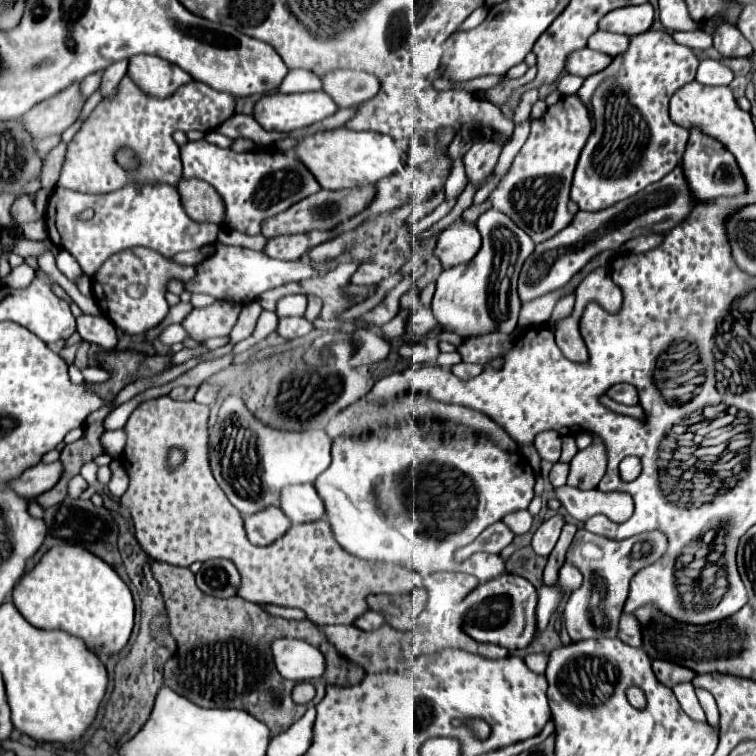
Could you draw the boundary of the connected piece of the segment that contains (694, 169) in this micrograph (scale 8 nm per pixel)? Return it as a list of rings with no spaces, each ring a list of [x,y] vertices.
[[[689,129],[689,143],[683,155],[683,171],[687,175],[693,195],[699,199],[737,197],[745,193],[745,177],[741,175],[735,157],[719,141],[701,133],[701,129]]]

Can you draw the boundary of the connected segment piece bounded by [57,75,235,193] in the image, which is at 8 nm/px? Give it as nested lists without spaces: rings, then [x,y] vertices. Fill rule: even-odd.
[[[129,75],[119,83],[119,91],[113,99],[101,101],[89,119],[81,125],[77,135],[67,145],[63,169],[57,187],[79,193],[111,193],[129,183],[167,183],[177,185],[182,178],[180,147],[173,141],[175,131],[215,131],[223,121],[233,117],[235,97],[231,93],[219,93],[205,83],[191,81],[179,87],[167,99],[145,95]],[[119,129],[131,129],[127,137],[119,137]],[[119,145],[131,149],[139,161],[133,169],[123,169],[115,161]],[[127,173],[133,173],[133,181],[127,181]]]

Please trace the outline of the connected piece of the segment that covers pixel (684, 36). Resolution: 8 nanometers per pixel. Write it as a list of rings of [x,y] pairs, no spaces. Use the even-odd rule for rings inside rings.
[[[695,29],[691,33],[673,33],[673,39],[685,47],[691,47],[691,49],[709,49],[713,45],[711,35],[707,35],[701,29]]]

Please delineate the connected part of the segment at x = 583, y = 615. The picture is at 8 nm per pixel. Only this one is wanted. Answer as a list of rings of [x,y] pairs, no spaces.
[[[579,527],[565,555],[565,561],[571,561],[583,575],[583,585],[575,593],[571,593],[563,611],[569,637],[573,641],[615,637],[619,631],[619,617],[623,613],[623,605],[627,601],[631,577],[639,569],[655,563],[665,553],[665,547],[667,539],[659,531],[641,533],[623,541],[613,541],[589,533],[585,527]]]

